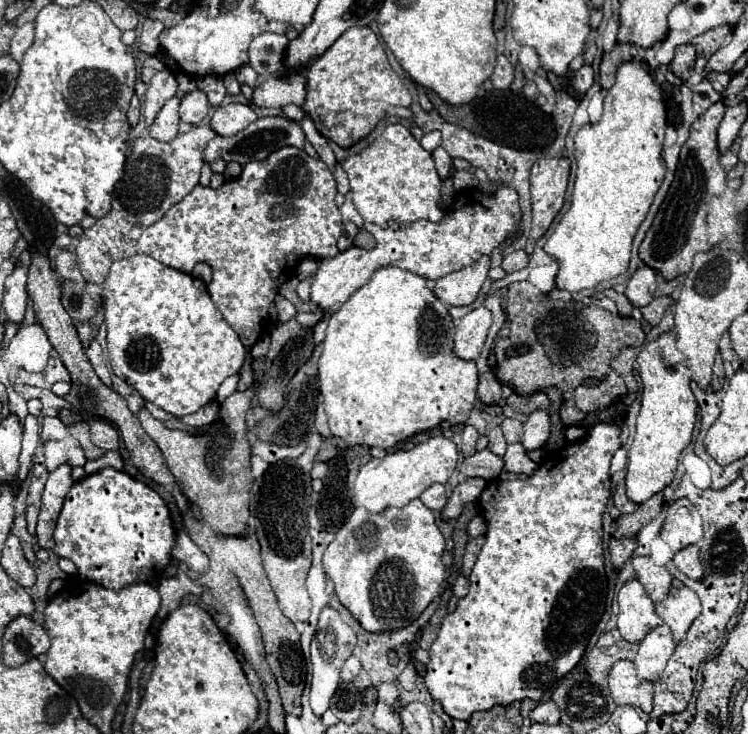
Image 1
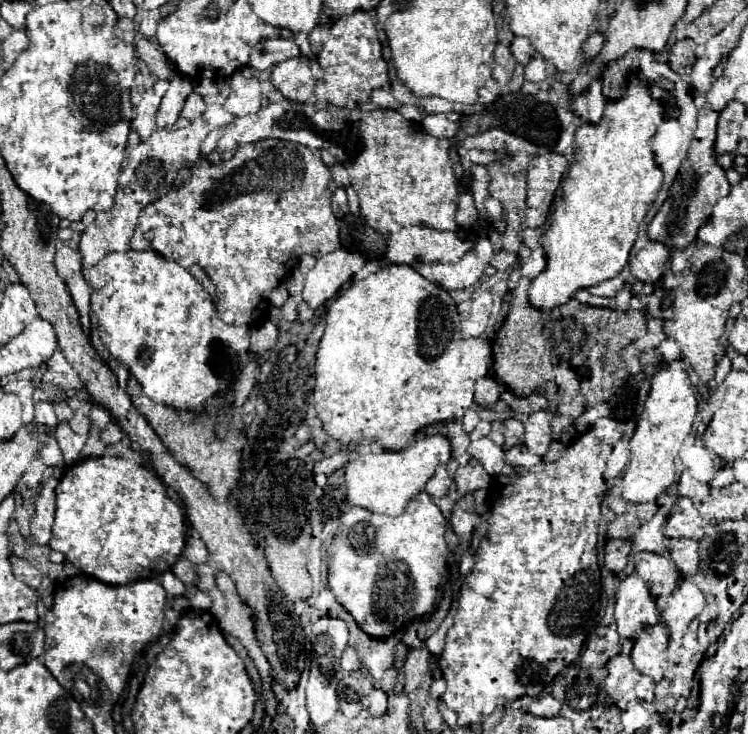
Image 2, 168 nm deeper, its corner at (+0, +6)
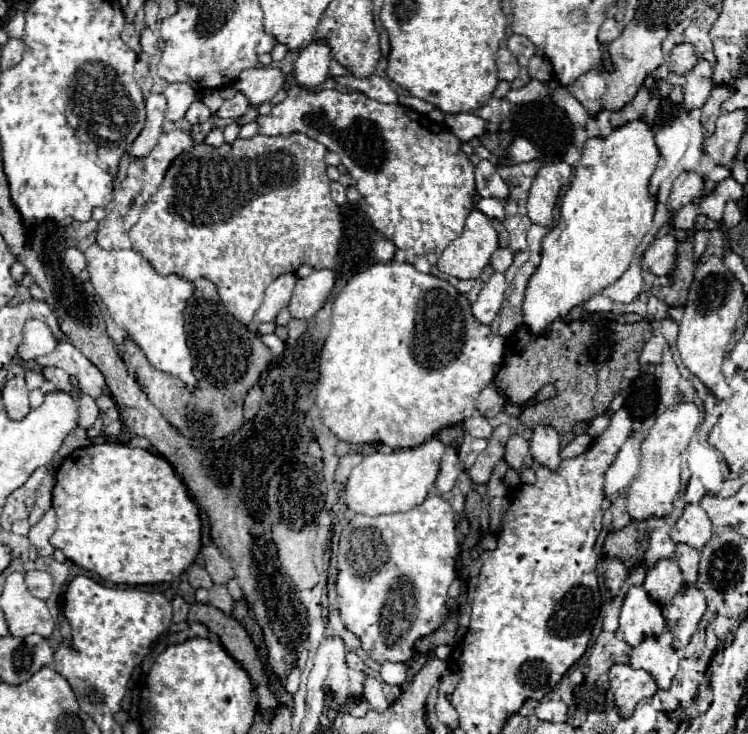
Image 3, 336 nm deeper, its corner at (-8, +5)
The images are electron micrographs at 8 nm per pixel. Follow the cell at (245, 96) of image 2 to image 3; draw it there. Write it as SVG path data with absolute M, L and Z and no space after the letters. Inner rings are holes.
M251 67L241 71L241 75L235 81L235 87L249 99L251 105L259 107L265 101L271 101L271 97L283 87L285 73L279 67Z

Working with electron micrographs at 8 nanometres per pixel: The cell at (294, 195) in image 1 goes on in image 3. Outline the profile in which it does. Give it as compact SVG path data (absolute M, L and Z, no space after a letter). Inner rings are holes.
M293 133L287 137L283 137L283 135L279 135L279 137L257 135L251 139L237 137L233 141L233 145L223 143L221 147L211 147L207 143L193 145L193 151L185 151L185 155L179 155L177 159L173 159L159 191L145 203L139 221L129 231L131 245L133 245L131 249L137 251L143 259L147 259L159 275L179 275L185 281L195 281L197 277L205 277L205 279L213 281L217 285L217 291L219 291L219 297L221 297L225 309L237 321L247 325L253 319L255 311L259 309L259 305L263 301L263 293L273 279L277 279L283 273L295 273L299 265L311 265L313 269L333 269L333 265L335 265L339 239L341 239L343 231L341 231L339 207L329 195L329 177L325 173L325 169L327 169L325 153L327 153L327 149L321 143L317 143L315 139L309 139L307 135L301 135L301 133Z

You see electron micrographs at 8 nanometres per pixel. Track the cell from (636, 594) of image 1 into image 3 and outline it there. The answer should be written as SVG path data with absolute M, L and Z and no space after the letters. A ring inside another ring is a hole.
M631 587L621 607L617 637L635 647L645 637L661 635L665 631L667 623L661 615L661 607L645 593L643 587Z

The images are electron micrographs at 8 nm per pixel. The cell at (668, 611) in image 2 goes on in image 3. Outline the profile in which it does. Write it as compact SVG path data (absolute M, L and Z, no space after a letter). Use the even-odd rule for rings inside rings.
M683 587L669 605L677 611L677 617L667 619L667 627L673 633L673 647L683 649L705 613L705 595L697 587Z

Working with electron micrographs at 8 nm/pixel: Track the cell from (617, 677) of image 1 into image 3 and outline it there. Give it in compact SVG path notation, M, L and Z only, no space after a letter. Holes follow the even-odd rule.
M613 665L609 671L609 685L621 717L631 717L635 705L641 699L653 697L657 691L657 683L647 671L629 665Z

